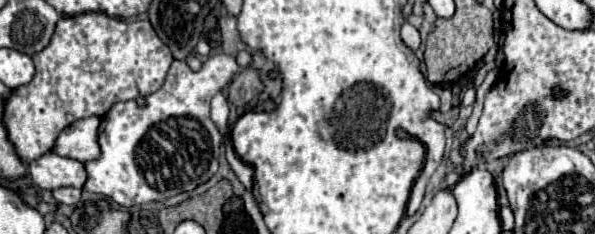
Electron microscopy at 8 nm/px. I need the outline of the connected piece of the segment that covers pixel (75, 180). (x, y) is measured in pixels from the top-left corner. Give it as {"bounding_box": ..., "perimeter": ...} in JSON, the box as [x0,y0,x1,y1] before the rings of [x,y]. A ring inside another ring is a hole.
{"bounding_box":[29,152,87,190],"perimeter":[[[47,152],[29,166],[29,176],[35,186],[41,190],[55,190],[63,186],[73,186],[73,188],[83,188],[87,180],[85,166],[77,160],[63,158],[55,152]]]}

